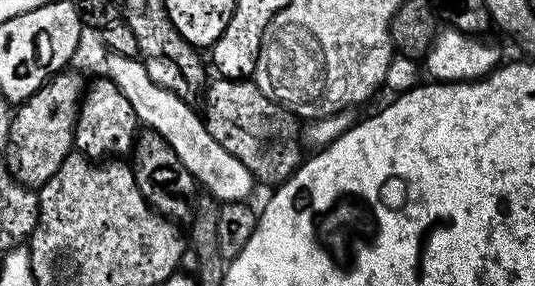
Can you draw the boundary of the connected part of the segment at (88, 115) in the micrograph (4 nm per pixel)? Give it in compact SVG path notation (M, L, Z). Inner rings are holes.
M102 77L84 88L81 107L77 110L77 120L73 130L73 146L76 154L84 155L90 161L109 161L114 157L125 157L132 152L133 144L139 134L139 120L131 109L131 101L112 79Z

